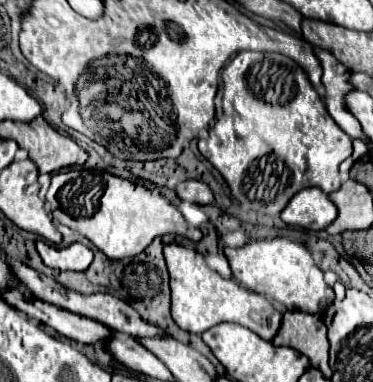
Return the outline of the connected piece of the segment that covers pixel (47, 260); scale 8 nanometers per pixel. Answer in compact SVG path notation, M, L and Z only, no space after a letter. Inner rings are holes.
M43 240L37 242L37 252L43 258L43 264L55 270L75 270L85 272L93 260L91 248L83 246L81 242L75 242L67 248L57 248L53 244L47 244Z

